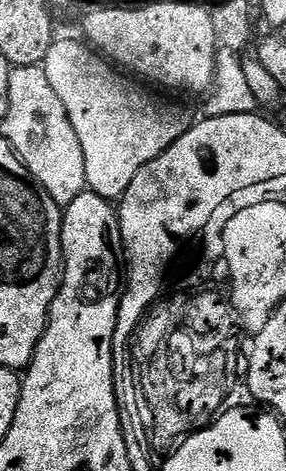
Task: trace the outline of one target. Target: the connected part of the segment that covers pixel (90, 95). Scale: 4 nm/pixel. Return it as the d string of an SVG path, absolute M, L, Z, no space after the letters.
M59 37L48 49L44 69L72 120L72 128L76 128L76 136L80 136L89 193L107 200L121 199L136 172L156 160L188 129L180 107L153 98L136 83L121 78L119 71L85 41Z

